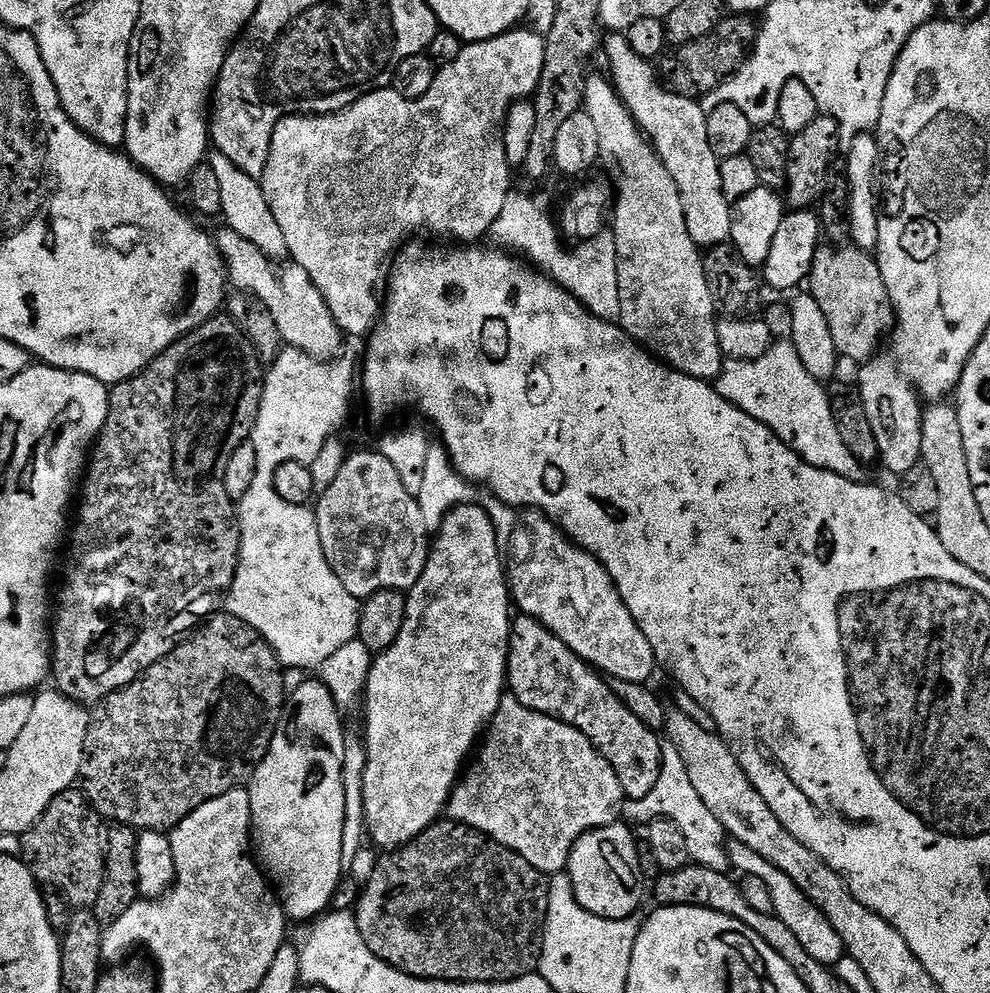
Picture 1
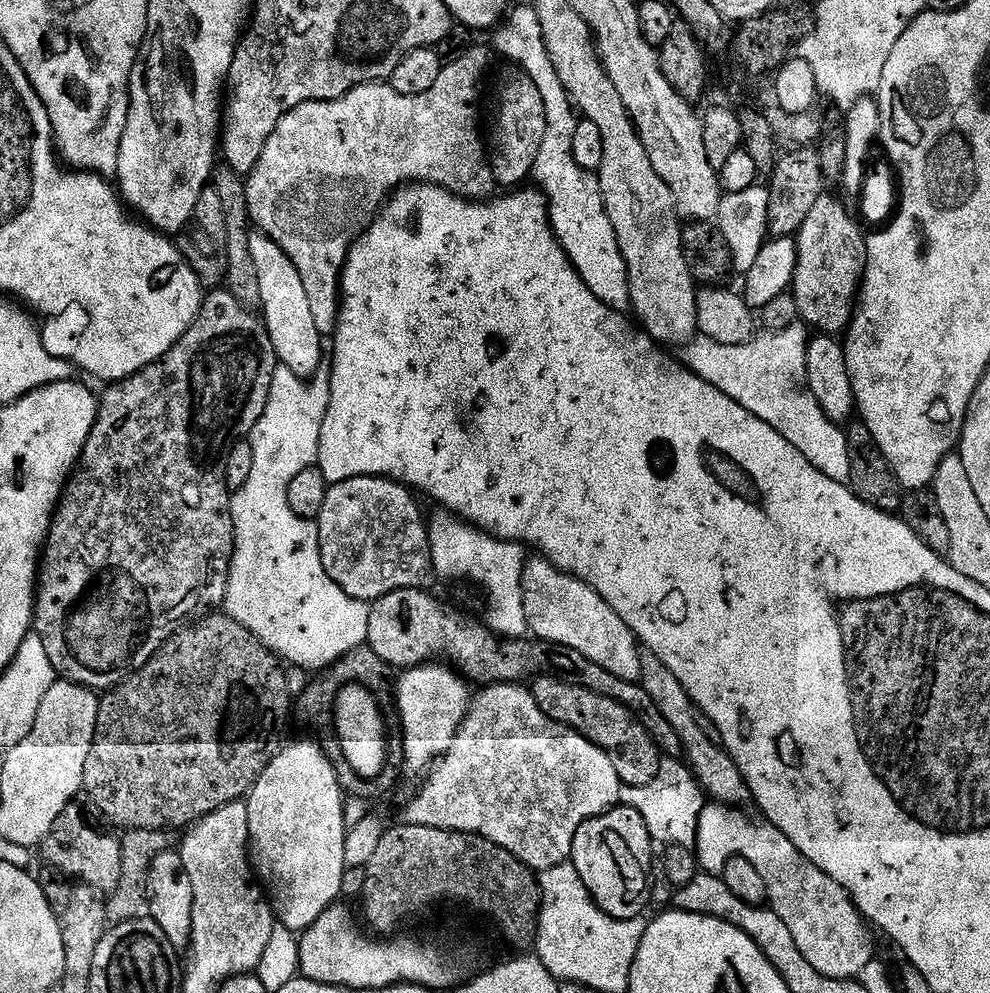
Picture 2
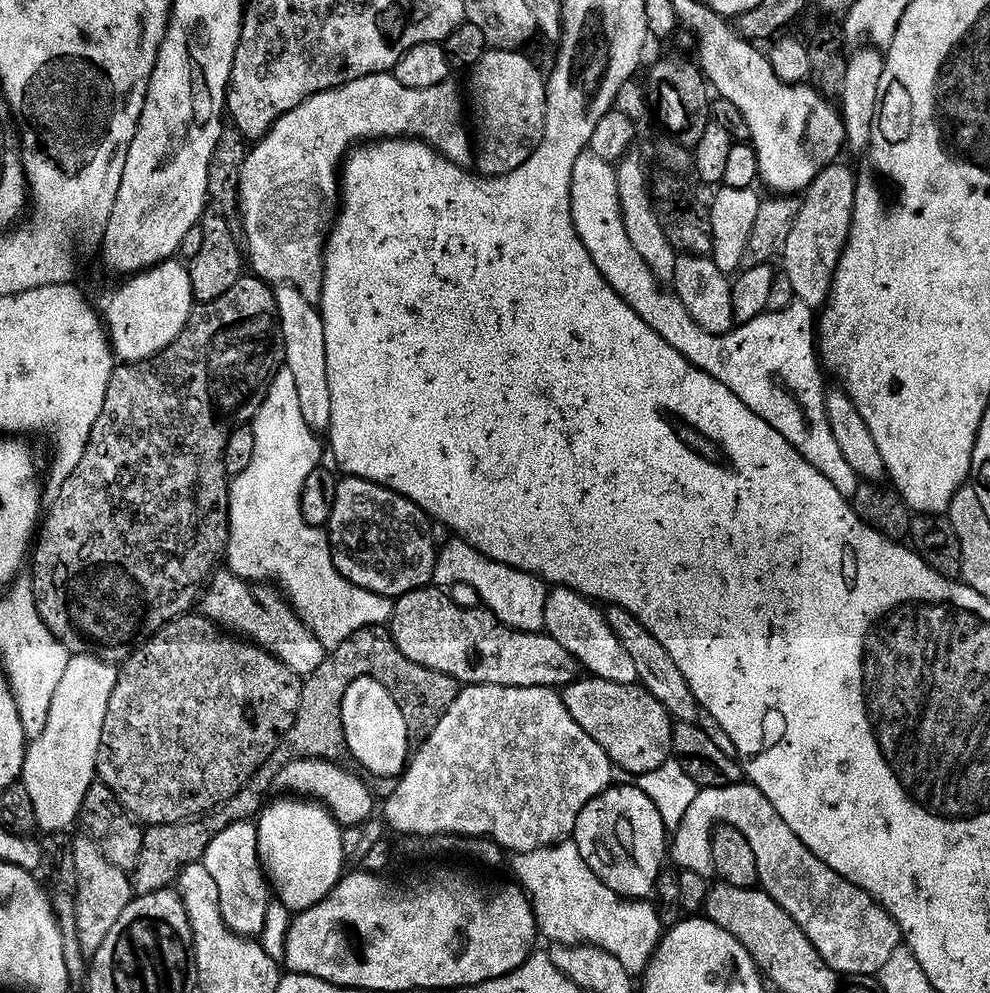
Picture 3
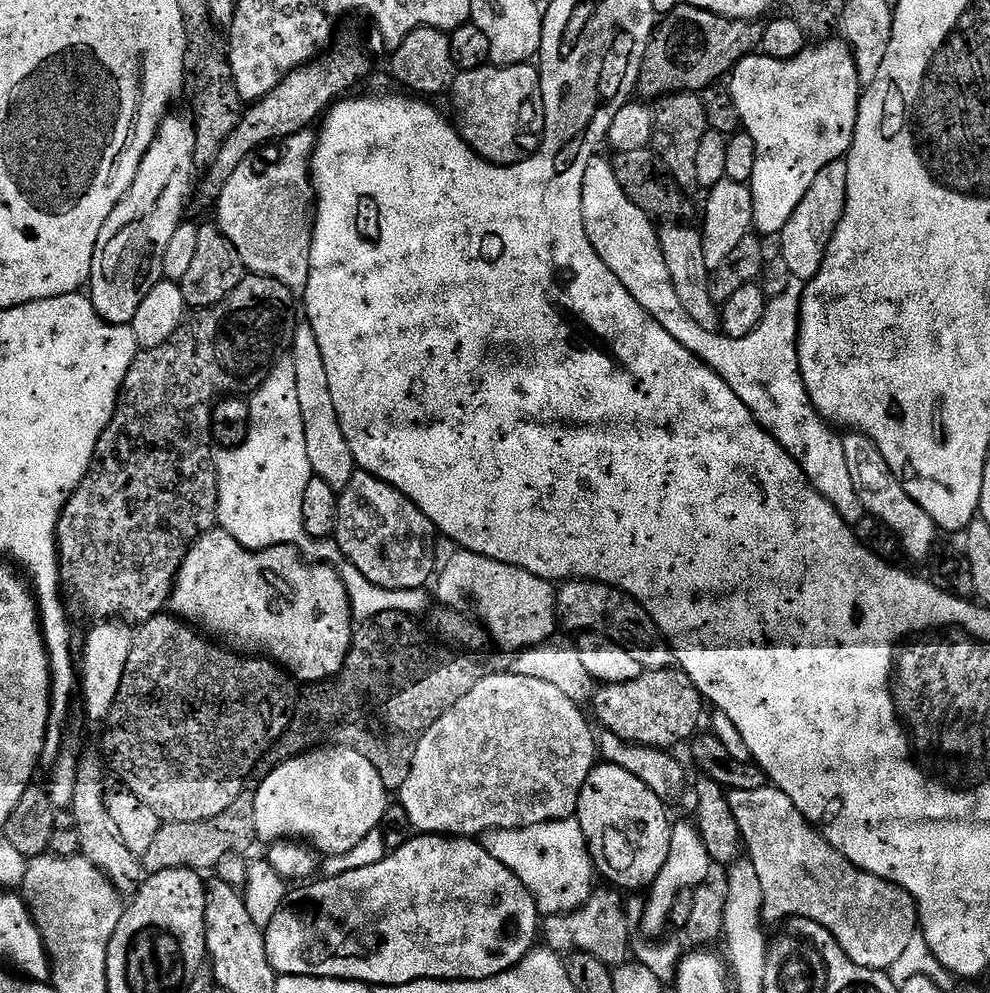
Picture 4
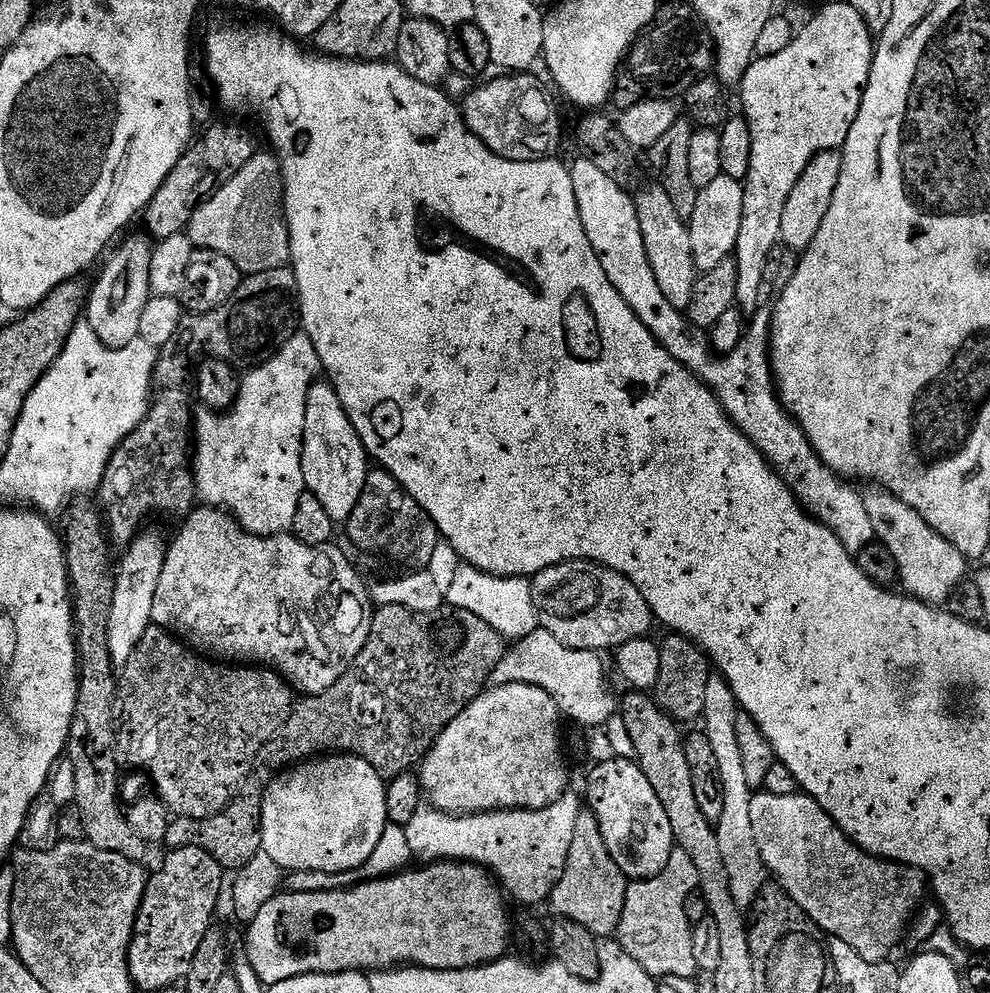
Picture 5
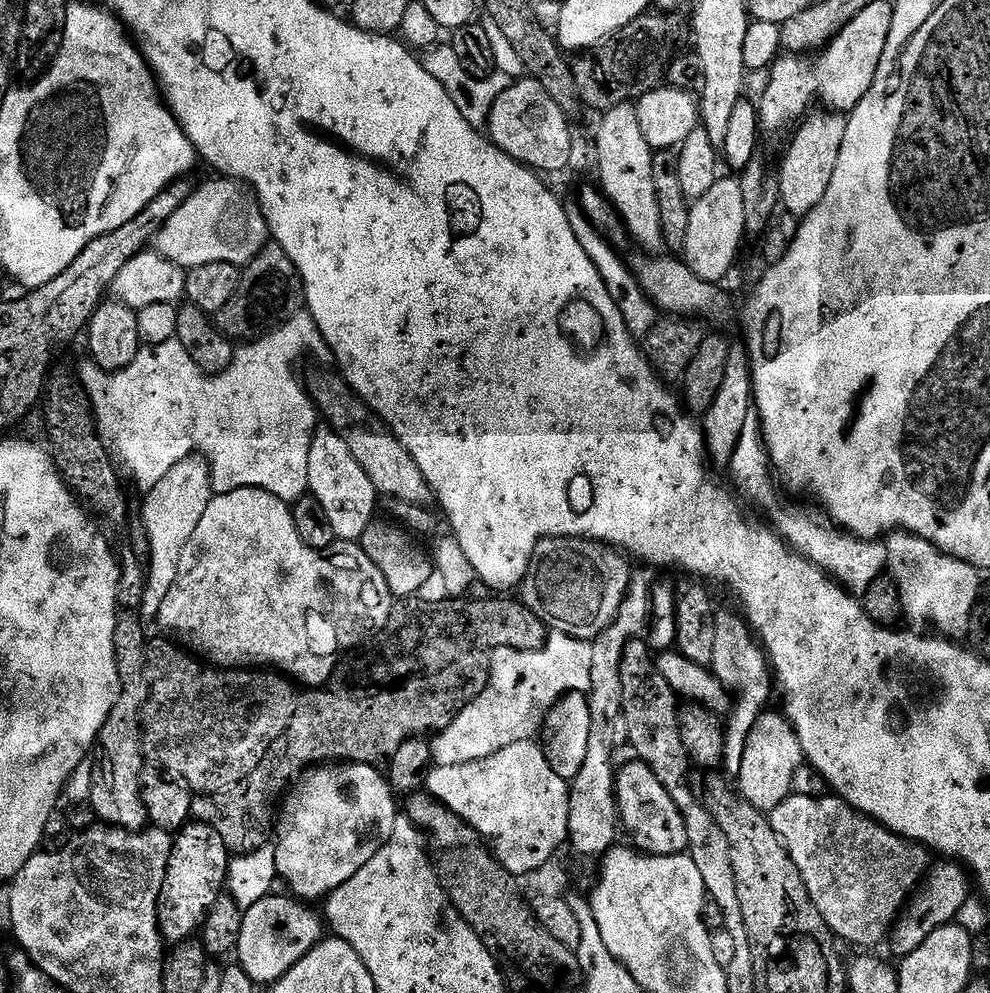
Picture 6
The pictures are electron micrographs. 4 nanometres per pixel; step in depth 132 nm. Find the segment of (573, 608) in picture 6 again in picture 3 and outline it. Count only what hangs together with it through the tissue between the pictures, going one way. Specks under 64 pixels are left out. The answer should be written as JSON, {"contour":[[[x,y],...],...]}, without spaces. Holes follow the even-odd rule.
{"contour":[[[612,606],[607,609],[606,615],[610,630],[614,630],[618,642],[622,642],[622,646],[626,646],[626,654],[630,654],[630,659],[634,661],[634,670],[638,670],[638,681],[642,687],[650,694],[654,694],[654,698],[658,698],[658,702],[662,702],[662,706],[666,706],[673,721],[695,721],[702,709],[696,703],[686,678],[682,678],[682,670],[678,670],[674,658],[670,658],[670,654],[666,654],[662,642],[658,642],[658,638],[654,638],[654,634],[650,634],[650,630],[646,630],[646,626],[642,626],[642,622],[638,622],[638,618],[634,618],[634,614],[630,614],[626,610]]]}

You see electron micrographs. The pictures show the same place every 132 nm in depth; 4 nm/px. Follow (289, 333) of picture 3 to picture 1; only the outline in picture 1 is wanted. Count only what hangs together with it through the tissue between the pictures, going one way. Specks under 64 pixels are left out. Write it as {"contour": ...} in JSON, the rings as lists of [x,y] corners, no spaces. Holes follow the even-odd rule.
{"contour":[[[213,151],[210,156],[210,167],[214,175],[218,177],[218,194],[222,194],[222,206],[219,211],[224,215],[223,223],[233,228],[246,242],[252,242],[254,246],[273,262],[280,262],[288,256],[286,238],[282,234],[282,226],[274,218],[270,206],[266,202],[260,180],[250,178],[242,170],[238,170],[230,158],[226,158],[220,152]]]}

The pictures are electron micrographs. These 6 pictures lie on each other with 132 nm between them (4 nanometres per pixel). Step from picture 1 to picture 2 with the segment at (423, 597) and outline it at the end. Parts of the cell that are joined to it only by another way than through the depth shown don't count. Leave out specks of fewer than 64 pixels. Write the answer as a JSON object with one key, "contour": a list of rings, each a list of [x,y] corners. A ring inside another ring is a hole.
{"contour":[[[440,662],[420,664],[407,669],[401,676],[404,677],[396,688],[396,704],[400,707],[400,724],[404,727],[402,768],[407,775],[409,772],[419,777],[427,773],[432,764],[446,754],[446,750],[450,750],[468,713],[469,685],[459,672]]]}

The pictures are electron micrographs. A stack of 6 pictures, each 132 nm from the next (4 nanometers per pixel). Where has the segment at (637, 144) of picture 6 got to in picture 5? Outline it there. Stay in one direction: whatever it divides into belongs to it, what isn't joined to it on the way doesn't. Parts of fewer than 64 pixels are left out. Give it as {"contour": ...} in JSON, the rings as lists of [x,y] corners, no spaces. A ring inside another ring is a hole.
{"contour":[[[653,186],[645,192],[635,193],[634,199],[638,210],[638,226],[642,226],[642,242],[646,242],[646,258],[650,258],[650,270],[654,270],[654,278],[670,306],[687,313],[692,305],[698,275],[688,224],[678,218],[678,210],[674,210],[674,205],[670,203],[670,194],[666,194],[662,187]]]}

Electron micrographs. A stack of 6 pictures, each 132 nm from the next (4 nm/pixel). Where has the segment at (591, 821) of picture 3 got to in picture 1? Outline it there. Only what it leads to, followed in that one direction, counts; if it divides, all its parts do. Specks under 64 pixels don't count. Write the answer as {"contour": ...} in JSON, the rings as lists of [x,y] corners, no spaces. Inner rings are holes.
{"contour":[[[623,822],[595,828],[578,838],[568,859],[566,875],[572,880],[574,894],[580,905],[590,910],[590,914],[598,914],[598,918],[622,922],[628,916],[637,915],[641,911],[639,908],[644,900],[644,872],[640,869],[640,848],[636,845],[635,834]]]}

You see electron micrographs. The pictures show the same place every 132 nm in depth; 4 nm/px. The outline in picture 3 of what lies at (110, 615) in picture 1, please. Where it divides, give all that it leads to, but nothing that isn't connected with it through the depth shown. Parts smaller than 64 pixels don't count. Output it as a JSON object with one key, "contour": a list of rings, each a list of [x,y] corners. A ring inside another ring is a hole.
{"contour":[[[245,274],[240,277],[222,298],[209,304],[196,304],[190,318],[178,334],[178,338],[166,350],[137,364],[121,363],[113,367],[110,386],[106,390],[106,402],[102,406],[102,414],[98,414],[98,422],[94,422],[94,430],[90,430],[90,442],[86,446],[86,454],[82,454],[82,462],[70,474],[70,478],[62,486],[56,500],[51,501],[34,551],[30,556],[30,579],[34,598],[38,606],[38,614],[42,622],[66,646],[72,656],[97,656],[107,664],[123,665],[131,658],[133,650],[147,644],[148,639],[158,634],[170,622],[179,616],[189,615],[192,608],[197,607],[206,585],[211,581],[222,557],[228,551],[228,493],[230,477],[224,465],[226,442],[234,429],[251,425],[255,420],[266,394],[270,390],[272,380],[284,364],[284,339],[280,329],[280,315],[276,305],[276,293],[267,280],[260,279],[255,274]]]}

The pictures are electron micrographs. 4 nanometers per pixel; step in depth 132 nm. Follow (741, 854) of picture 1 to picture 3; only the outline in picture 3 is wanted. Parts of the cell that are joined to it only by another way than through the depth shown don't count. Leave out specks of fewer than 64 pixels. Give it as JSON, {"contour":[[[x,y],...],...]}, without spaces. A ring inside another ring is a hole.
{"contour":[[[741,782],[725,788],[701,788],[698,798],[686,810],[686,818],[682,818],[682,826],[670,840],[670,860],[677,864],[677,869],[694,874],[702,874],[709,878],[716,876],[714,870],[714,858],[712,857],[712,832],[719,823],[733,824],[750,842],[754,850],[754,858],[758,858],[758,866],[762,873],[762,888],[798,922],[798,926],[810,938],[814,950],[826,961],[827,964],[842,976],[870,976],[875,977],[890,962],[890,954],[902,946],[900,927],[894,922],[894,918],[881,904],[876,904],[870,894],[866,894],[858,886],[846,882],[842,874],[830,870],[822,858],[810,854],[802,842],[798,842],[798,834],[782,822],[782,817],[774,806],[770,806],[770,798],[762,794],[762,790],[755,788],[753,784]]]}

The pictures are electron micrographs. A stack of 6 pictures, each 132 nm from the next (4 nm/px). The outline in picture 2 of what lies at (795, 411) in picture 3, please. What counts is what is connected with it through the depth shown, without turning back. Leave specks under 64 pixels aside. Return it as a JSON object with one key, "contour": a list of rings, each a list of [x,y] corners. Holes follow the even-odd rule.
{"contour":[[[528,6],[514,12],[491,33],[490,48],[495,55],[497,52],[500,56],[509,56],[516,63],[513,65],[519,66],[528,75],[530,82],[538,86],[542,102],[546,102],[546,138],[542,138],[542,150],[538,150],[531,179],[536,180],[535,187],[543,192],[544,199],[548,201],[552,231],[576,267],[582,282],[586,282],[589,290],[603,304],[615,312],[627,313],[632,302],[628,267],[622,258],[618,234],[614,234],[610,214],[606,214],[600,177],[597,173],[586,172],[572,157],[574,130],[578,123],[572,99],[568,97],[566,86],[562,86],[562,78],[558,78],[558,70],[554,70],[554,62],[546,50],[546,38],[542,38],[542,22],[538,22],[535,7]],[[797,322],[777,332],[765,331],[763,335],[756,334],[744,344],[723,345],[698,334],[679,349],[678,359],[698,378],[738,402],[738,406],[774,426],[826,478],[848,484],[852,463],[845,429],[826,418],[822,406],[818,406],[818,398],[810,390],[806,374],[809,329]]]}

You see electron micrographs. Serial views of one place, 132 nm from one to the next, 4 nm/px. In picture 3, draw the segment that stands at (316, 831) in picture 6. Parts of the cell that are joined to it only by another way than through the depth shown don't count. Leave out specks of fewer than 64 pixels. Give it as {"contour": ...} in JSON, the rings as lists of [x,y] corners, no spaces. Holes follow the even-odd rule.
{"contour":[[[310,759],[298,760],[287,764],[276,775],[275,787],[281,788],[281,793],[295,794],[300,798],[311,798],[328,809],[328,813],[341,826],[360,826],[373,819],[372,804],[374,797],[367,783],[359,780],[352,772],[339,768],[339,763],[330,760]]]}

